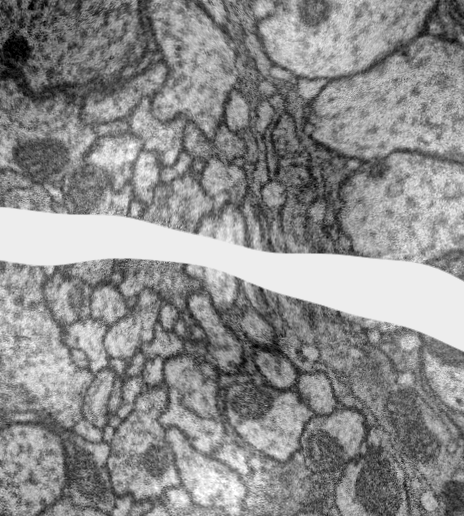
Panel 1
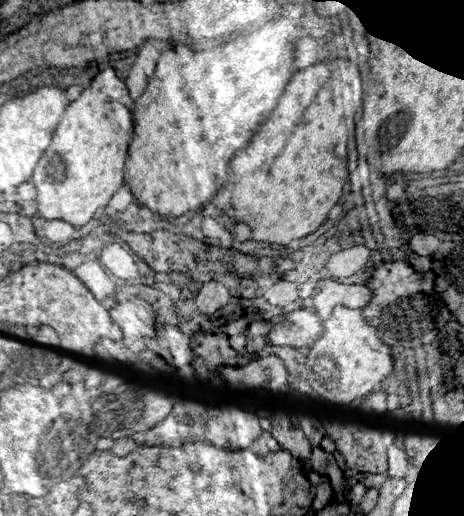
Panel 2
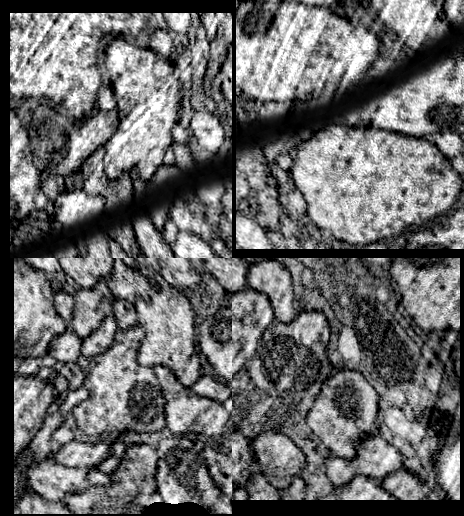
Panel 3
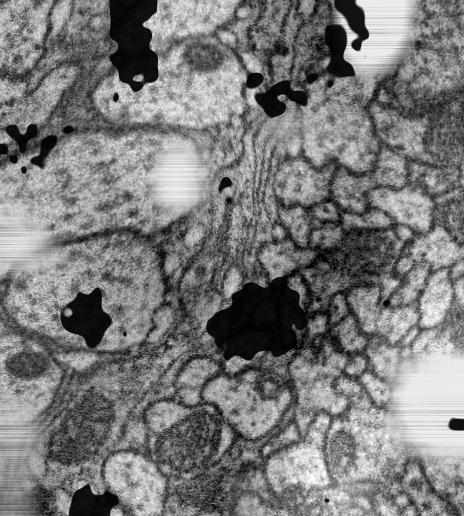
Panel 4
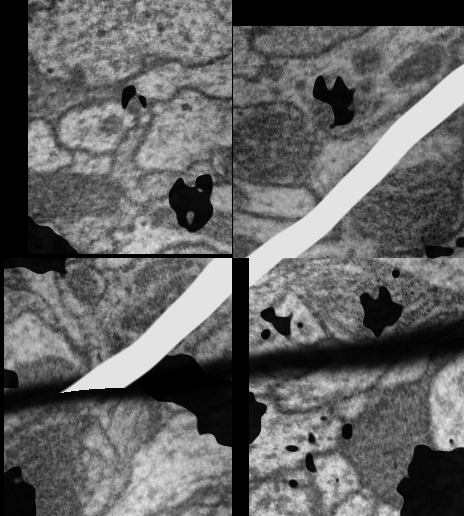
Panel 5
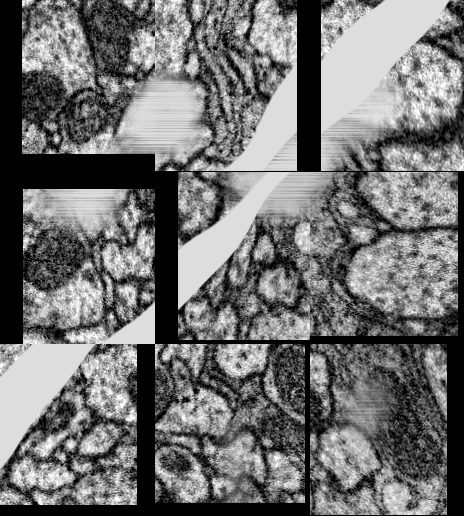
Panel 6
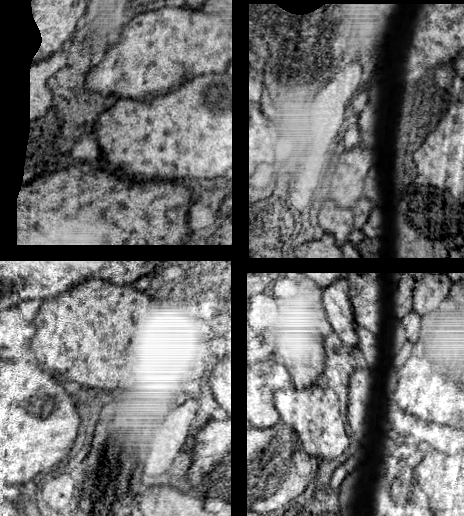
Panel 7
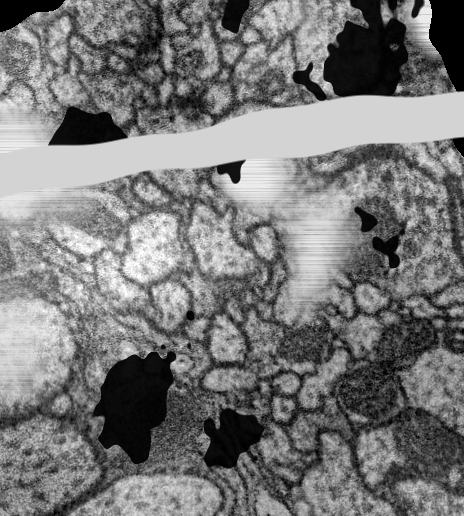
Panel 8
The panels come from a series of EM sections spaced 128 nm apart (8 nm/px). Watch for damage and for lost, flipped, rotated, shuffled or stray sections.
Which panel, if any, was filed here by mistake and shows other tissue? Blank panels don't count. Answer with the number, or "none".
5

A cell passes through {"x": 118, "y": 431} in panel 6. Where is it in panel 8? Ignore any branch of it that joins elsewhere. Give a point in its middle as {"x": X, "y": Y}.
{"x": 217, "y": 98}

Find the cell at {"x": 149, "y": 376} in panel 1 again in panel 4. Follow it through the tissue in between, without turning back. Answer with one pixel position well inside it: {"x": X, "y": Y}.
{"x": 356, "y": 366}

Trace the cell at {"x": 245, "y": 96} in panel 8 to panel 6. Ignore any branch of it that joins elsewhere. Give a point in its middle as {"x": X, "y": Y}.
{"x": 66, "y": 416}

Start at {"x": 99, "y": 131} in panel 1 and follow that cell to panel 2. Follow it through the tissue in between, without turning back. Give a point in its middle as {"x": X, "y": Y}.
{"x": 77, "y": 373}

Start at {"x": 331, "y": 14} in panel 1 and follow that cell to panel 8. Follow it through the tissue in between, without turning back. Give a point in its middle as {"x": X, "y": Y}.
{"x": 155, "y": 514}

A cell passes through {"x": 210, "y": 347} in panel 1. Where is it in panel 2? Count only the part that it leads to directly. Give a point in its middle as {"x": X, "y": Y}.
{"x": 272, "y": 375}

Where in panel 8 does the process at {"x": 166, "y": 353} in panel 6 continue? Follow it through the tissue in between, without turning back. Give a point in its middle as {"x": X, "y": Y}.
{"x": 218, "y": 255}

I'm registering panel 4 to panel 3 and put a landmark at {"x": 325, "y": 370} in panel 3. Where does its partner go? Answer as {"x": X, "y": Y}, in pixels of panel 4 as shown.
{"x": 149, "y": 456}

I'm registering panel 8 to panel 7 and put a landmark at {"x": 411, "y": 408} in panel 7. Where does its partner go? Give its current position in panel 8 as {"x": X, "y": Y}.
{"x": 312, "y": 192}

